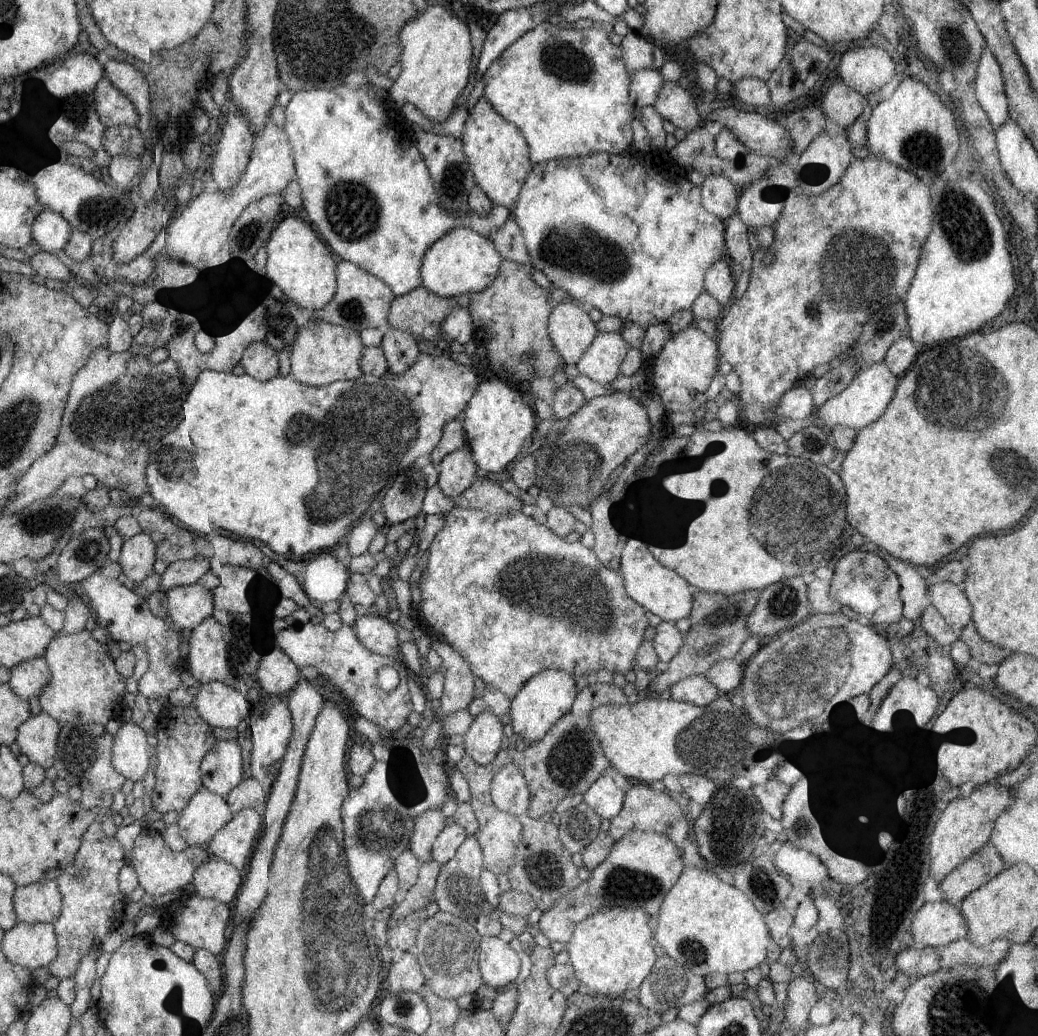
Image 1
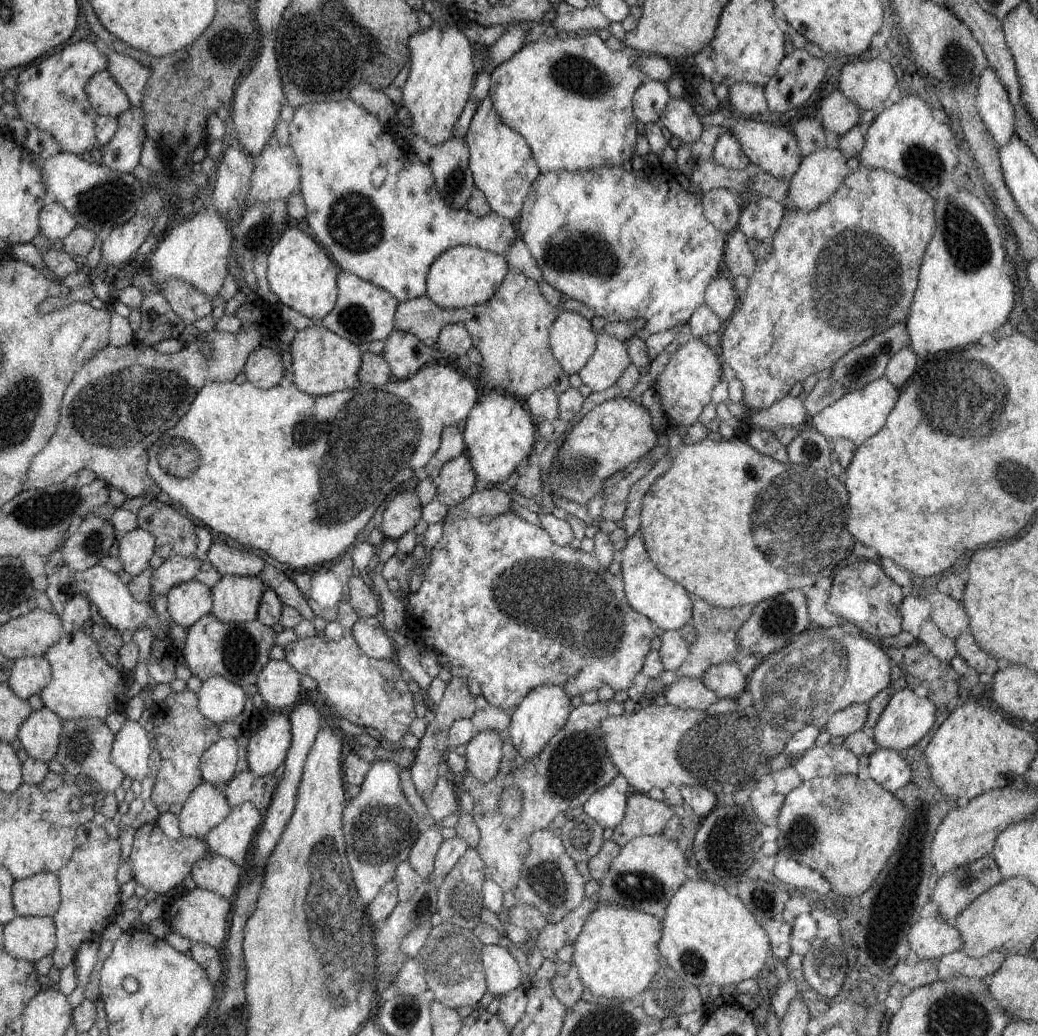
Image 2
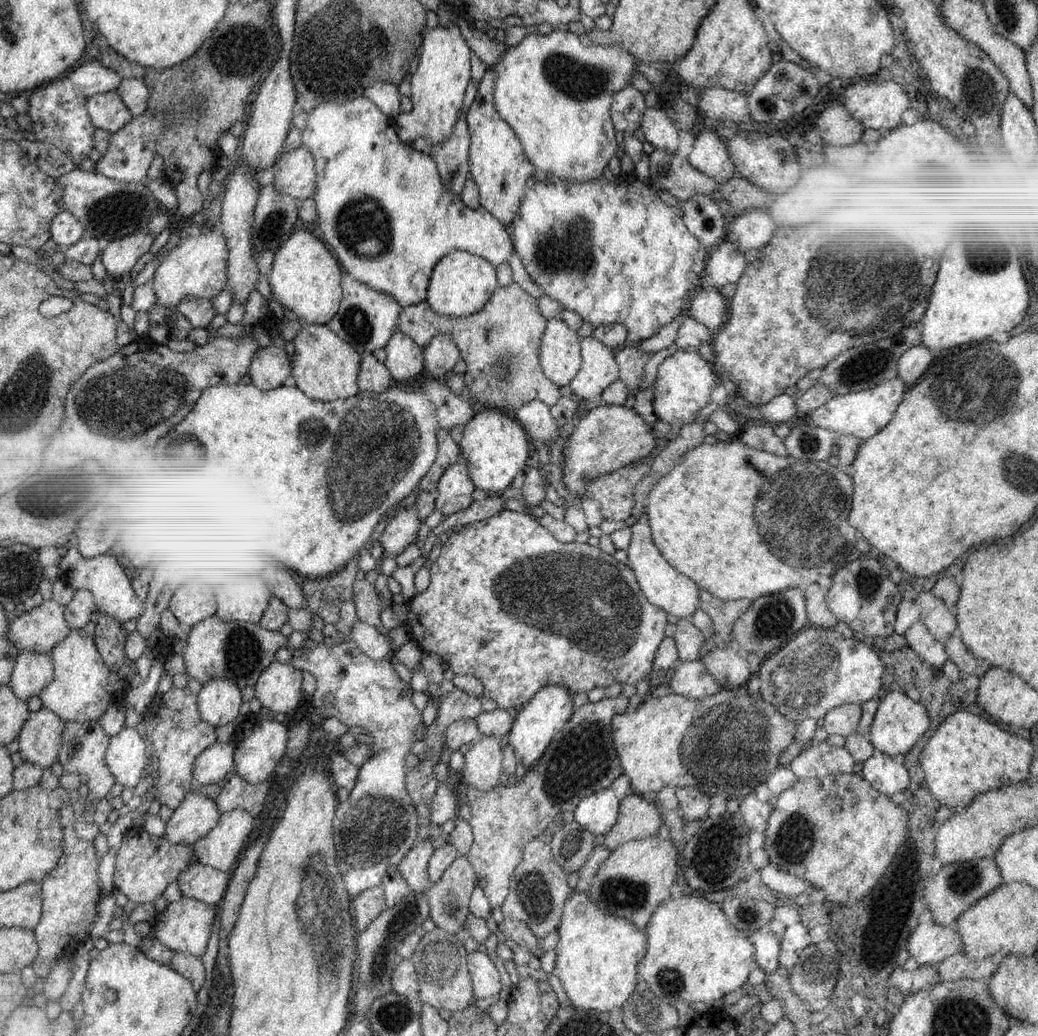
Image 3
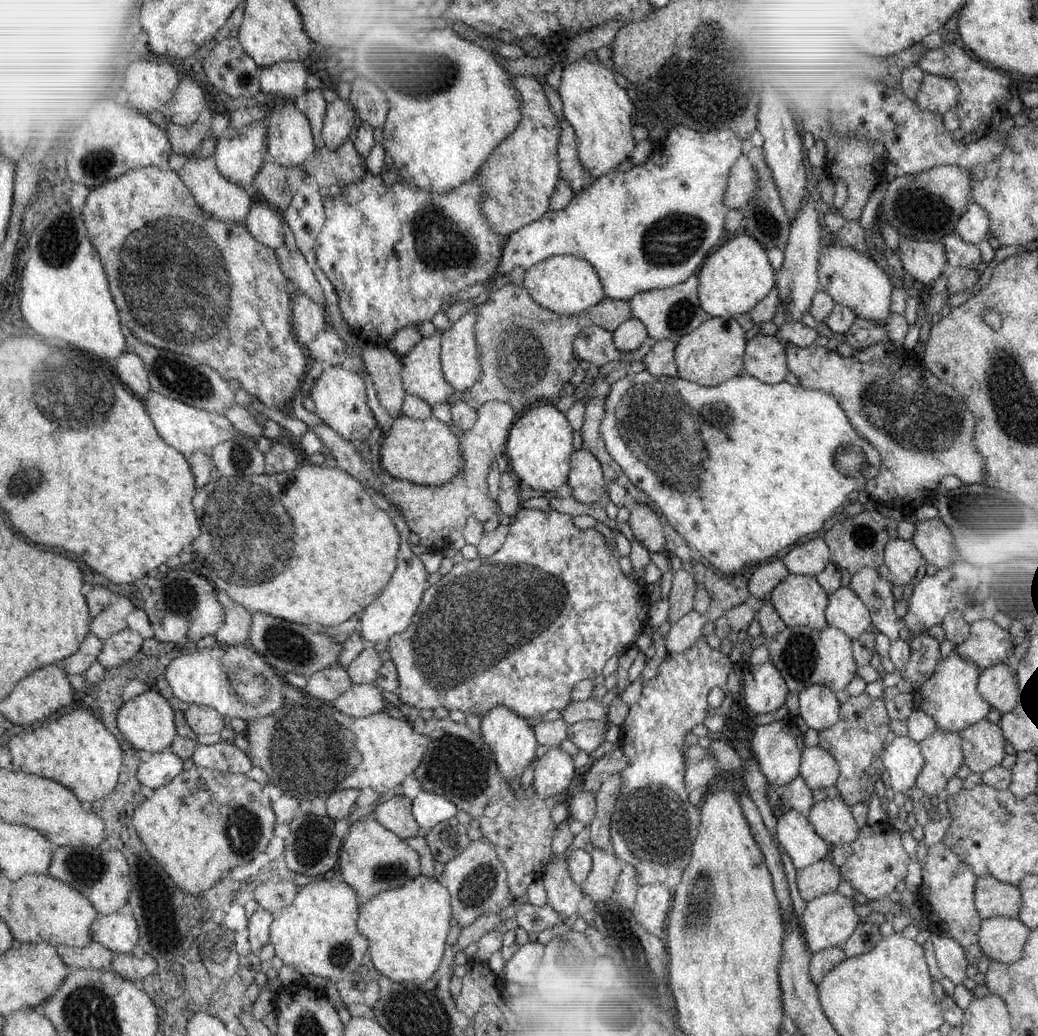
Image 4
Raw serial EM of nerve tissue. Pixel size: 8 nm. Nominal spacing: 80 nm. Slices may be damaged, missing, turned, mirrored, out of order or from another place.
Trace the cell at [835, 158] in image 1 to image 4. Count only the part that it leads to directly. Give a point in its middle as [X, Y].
[216, 196]

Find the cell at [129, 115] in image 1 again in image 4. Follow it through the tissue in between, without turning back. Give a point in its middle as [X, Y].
[937, 96]

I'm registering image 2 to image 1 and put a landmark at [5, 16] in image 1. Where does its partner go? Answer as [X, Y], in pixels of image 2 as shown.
[4, 8]

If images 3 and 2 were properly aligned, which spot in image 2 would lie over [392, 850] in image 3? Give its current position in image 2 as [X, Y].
[400, 848]

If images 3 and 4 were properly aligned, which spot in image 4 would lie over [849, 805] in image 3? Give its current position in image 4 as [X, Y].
[191, 797]

